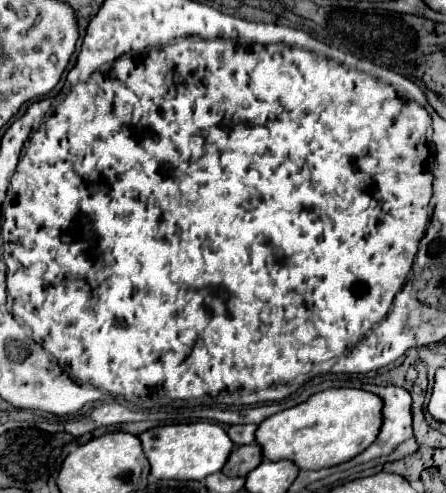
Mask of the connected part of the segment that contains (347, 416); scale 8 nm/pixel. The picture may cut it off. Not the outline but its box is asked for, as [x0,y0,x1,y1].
[257,388,383,470]

